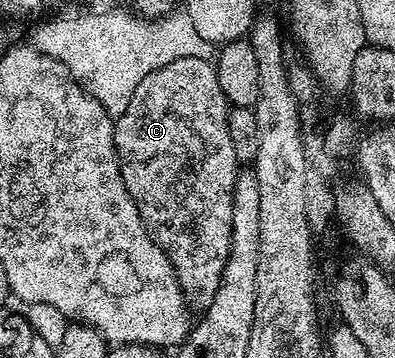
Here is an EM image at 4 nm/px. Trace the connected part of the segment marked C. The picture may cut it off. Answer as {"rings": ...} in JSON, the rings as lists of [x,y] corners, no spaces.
{"rings":[[[189,57],[173,60],[145,76],[137,85],[128,108],[114,123],[114,143],[124,188],[128,188],[128,196],[132,196],[146,231],[168,256],[182,295],[198,312],[210,307],[216,288],[220,288],[232,240],[232,196],[240,163],[228,132],[228,118],[228,103],[224,92],[220,92],[214,62],[209,57]]]}

